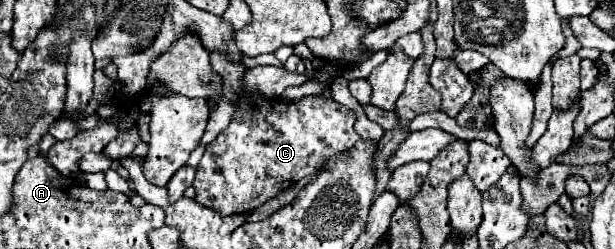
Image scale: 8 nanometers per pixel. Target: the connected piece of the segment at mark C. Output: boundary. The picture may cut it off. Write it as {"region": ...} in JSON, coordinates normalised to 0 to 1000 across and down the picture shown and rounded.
{"region":[[[353,201],[340,217],[340,241],[346,289],[359,305],[363,337],[353,386],[337,394],[337,426],[346,434],[356,394],[366,394],[382,426],[382,458],[372,506],[337,578],[320,667],[320,707],[314,723],[317,811],[333,835],[343,835],[359,867],[405,851],[473,755],[489,715],[506,707],[528,659],[528,643],[564,610],[584,562],[574,514],[574,442],[545,402],[532,386],[496,386],[483,410],[431,394],[421,369],[398,353],[395,297],[405,273],[379,257]]]}

